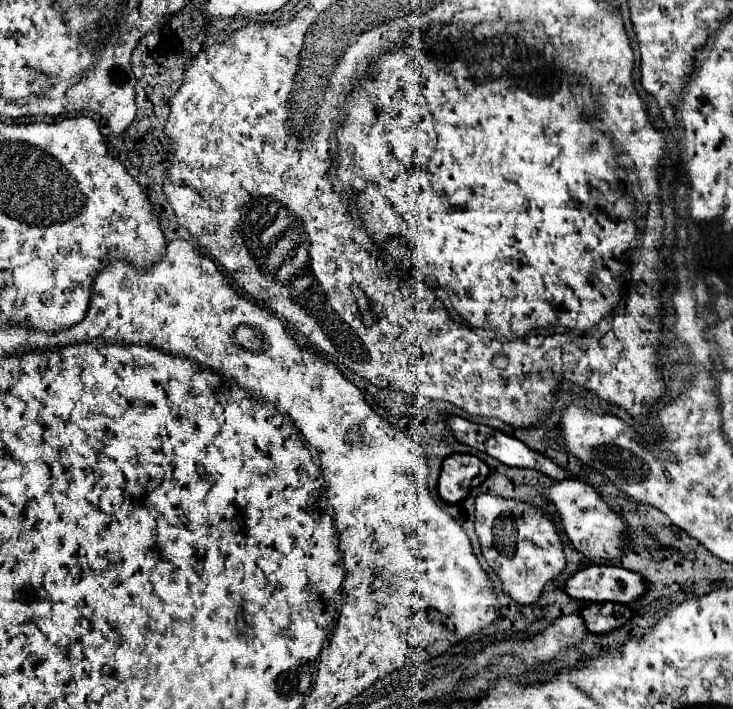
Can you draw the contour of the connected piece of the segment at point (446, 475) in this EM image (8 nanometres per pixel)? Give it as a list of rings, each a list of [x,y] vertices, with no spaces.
[[[451,454],[443,462],[439,476],[439,496],[447,504],[463,502],[471,488],[477,488],[485,482],[489,468],[477,456],[471,454]]]

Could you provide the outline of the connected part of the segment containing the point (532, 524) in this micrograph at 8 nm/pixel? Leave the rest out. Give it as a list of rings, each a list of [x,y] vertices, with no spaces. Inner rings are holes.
[[[481,494],[475,508],[475,532],[481,540],[487,564],[501,580],[503,592],[517,604],[533,604],[545,584],[565,568],[565,554],[557,528],[541,510],[525,502]]]

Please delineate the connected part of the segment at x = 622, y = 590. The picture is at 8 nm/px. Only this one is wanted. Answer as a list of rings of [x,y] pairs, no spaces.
[[[589,564],[577,570],[563,586],[563,592],[585,602],[629,604],[645,592],[645,582],[637,572],[621,566]]]

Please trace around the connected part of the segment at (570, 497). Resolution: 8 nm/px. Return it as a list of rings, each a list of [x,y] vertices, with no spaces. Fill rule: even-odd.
[[[565,478],[543,490],[543,498],[557,508],[557,516],[565,534],[569,536],[573,546],[587,558],[617,558],[625,548],[625,522],[599,498],[599,494],[589,484],[575,478]]]

